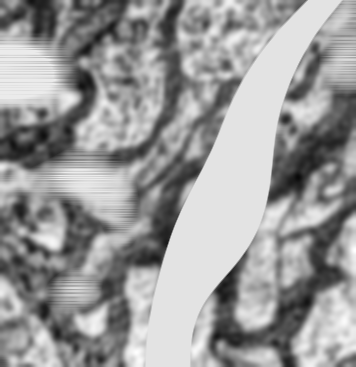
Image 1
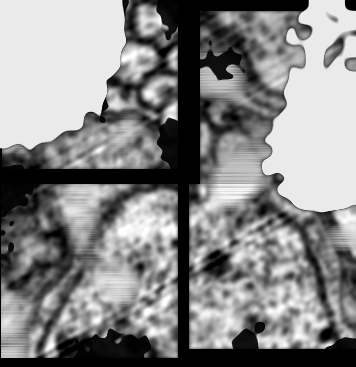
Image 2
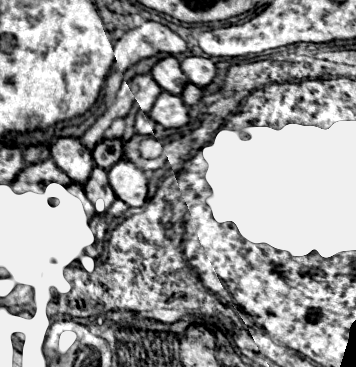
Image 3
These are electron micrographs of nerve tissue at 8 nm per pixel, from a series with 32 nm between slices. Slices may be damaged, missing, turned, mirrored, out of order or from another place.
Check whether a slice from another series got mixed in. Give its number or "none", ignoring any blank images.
1

